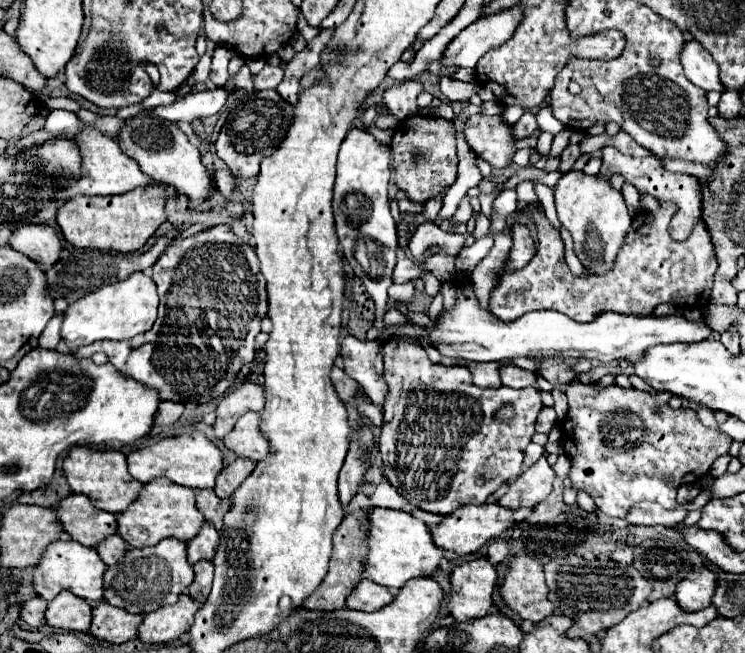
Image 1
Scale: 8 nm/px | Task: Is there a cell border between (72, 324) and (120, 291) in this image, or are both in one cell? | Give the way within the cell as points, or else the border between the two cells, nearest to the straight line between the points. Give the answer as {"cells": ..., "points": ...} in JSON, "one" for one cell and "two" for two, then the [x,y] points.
{"cells":"one","points":[[85,326]]}

